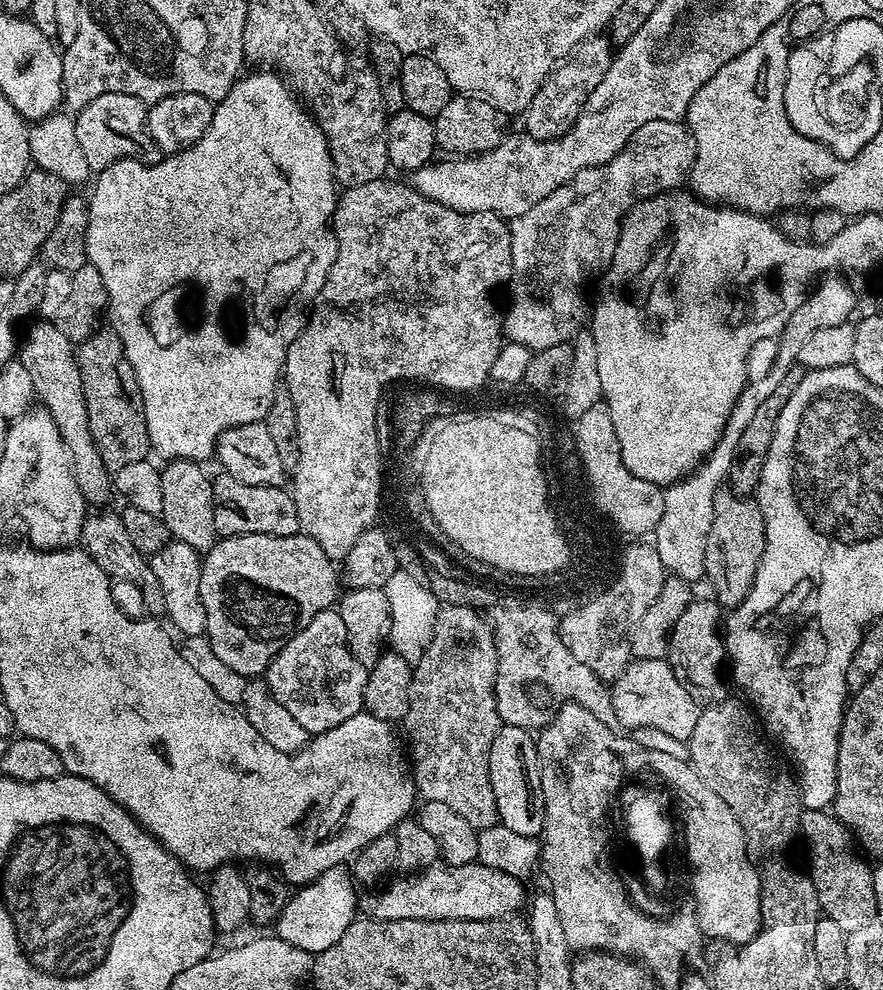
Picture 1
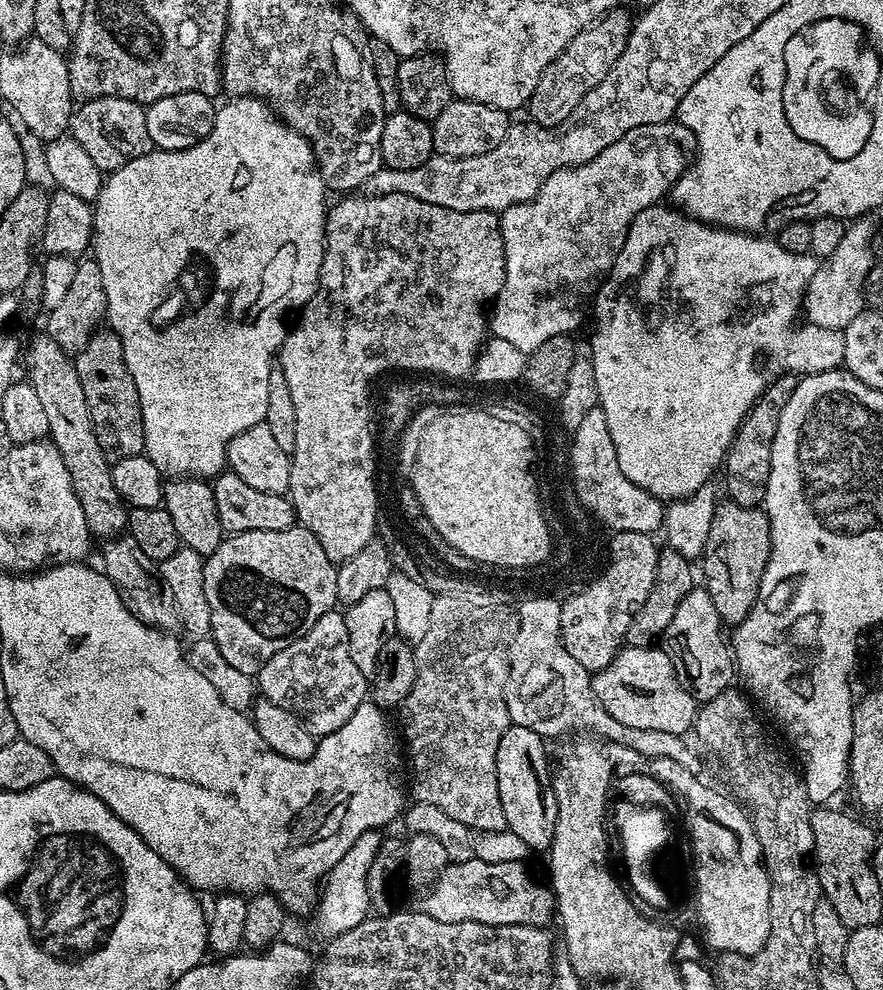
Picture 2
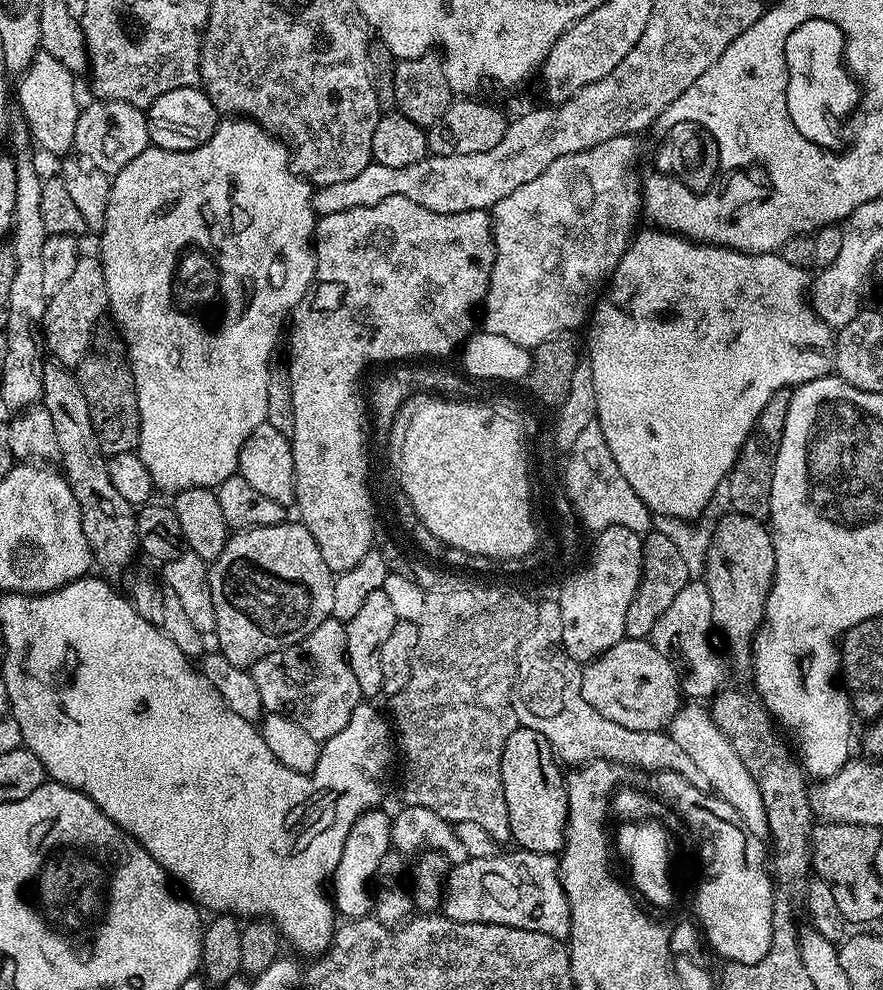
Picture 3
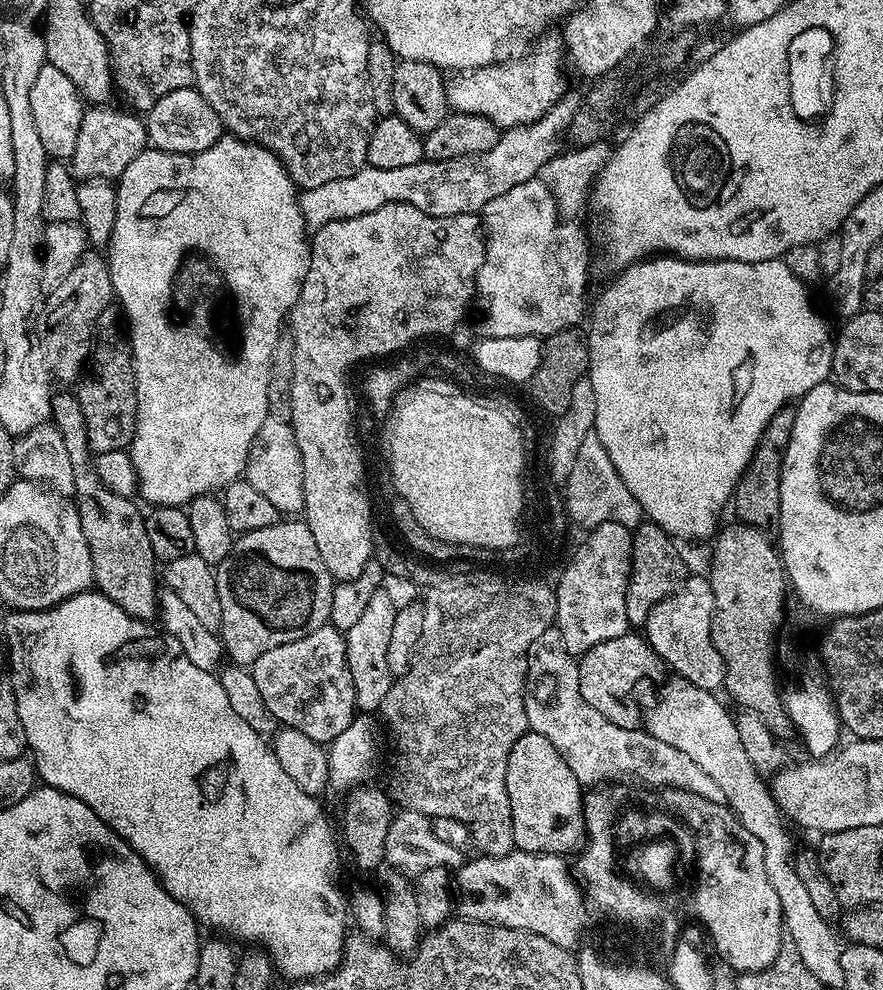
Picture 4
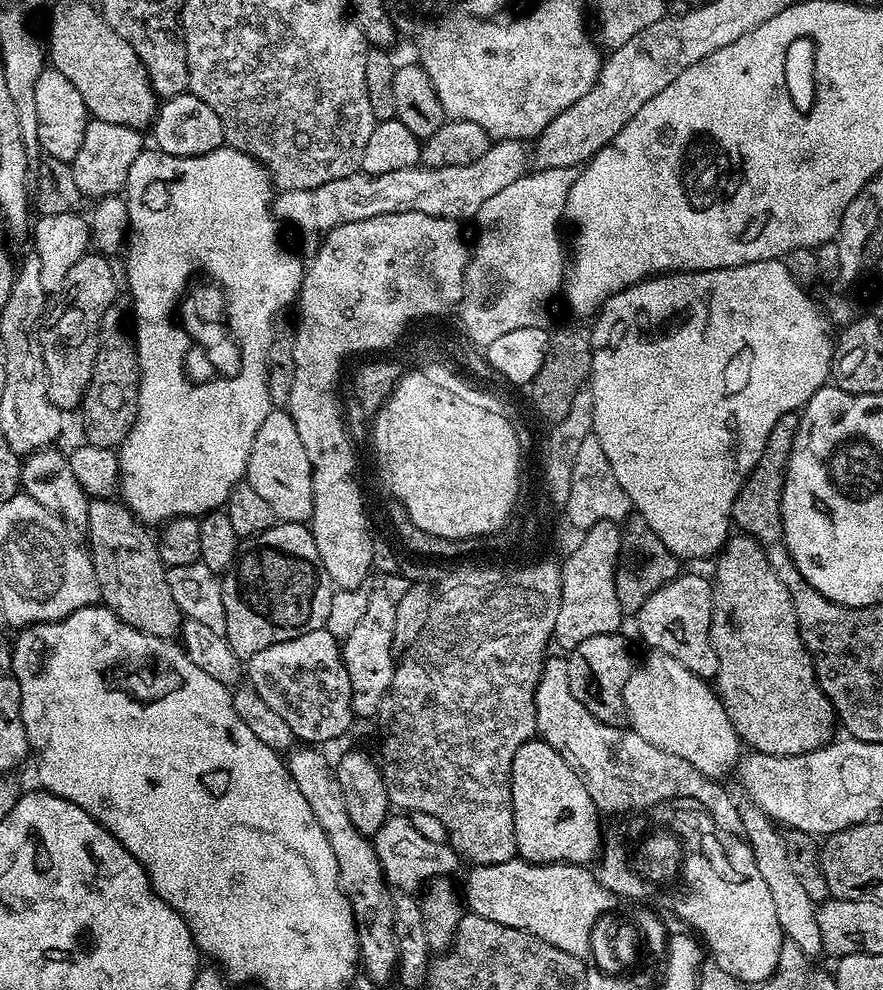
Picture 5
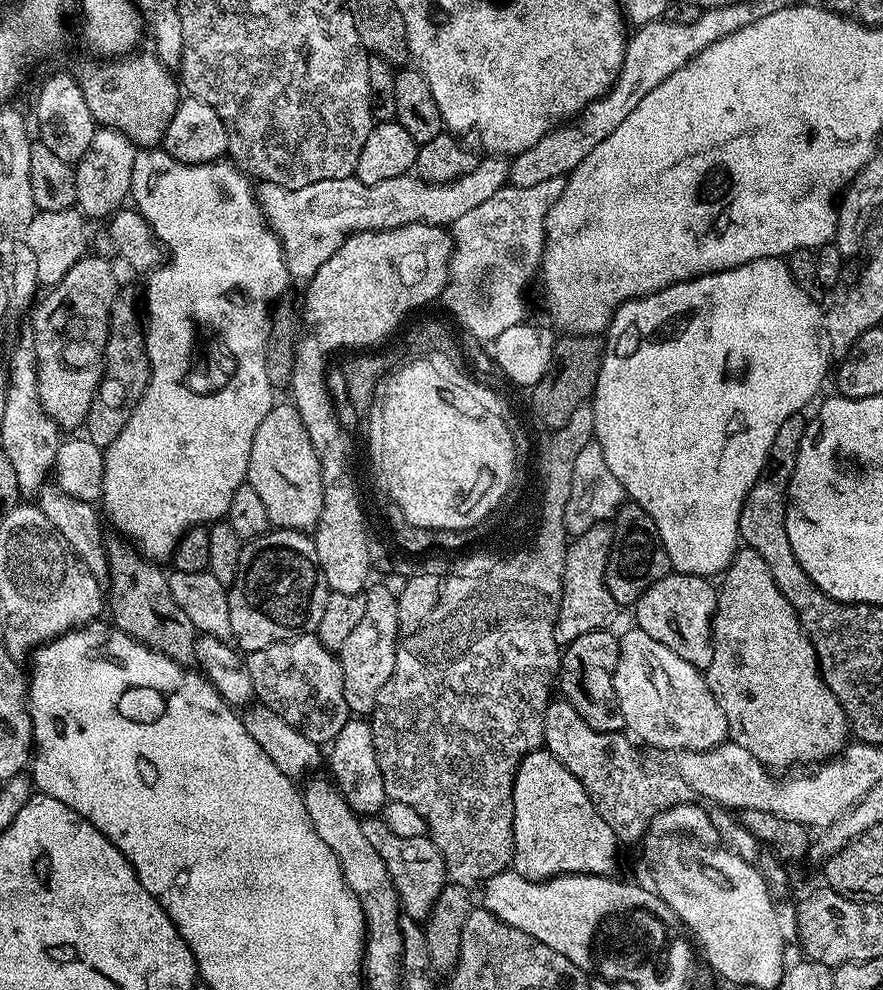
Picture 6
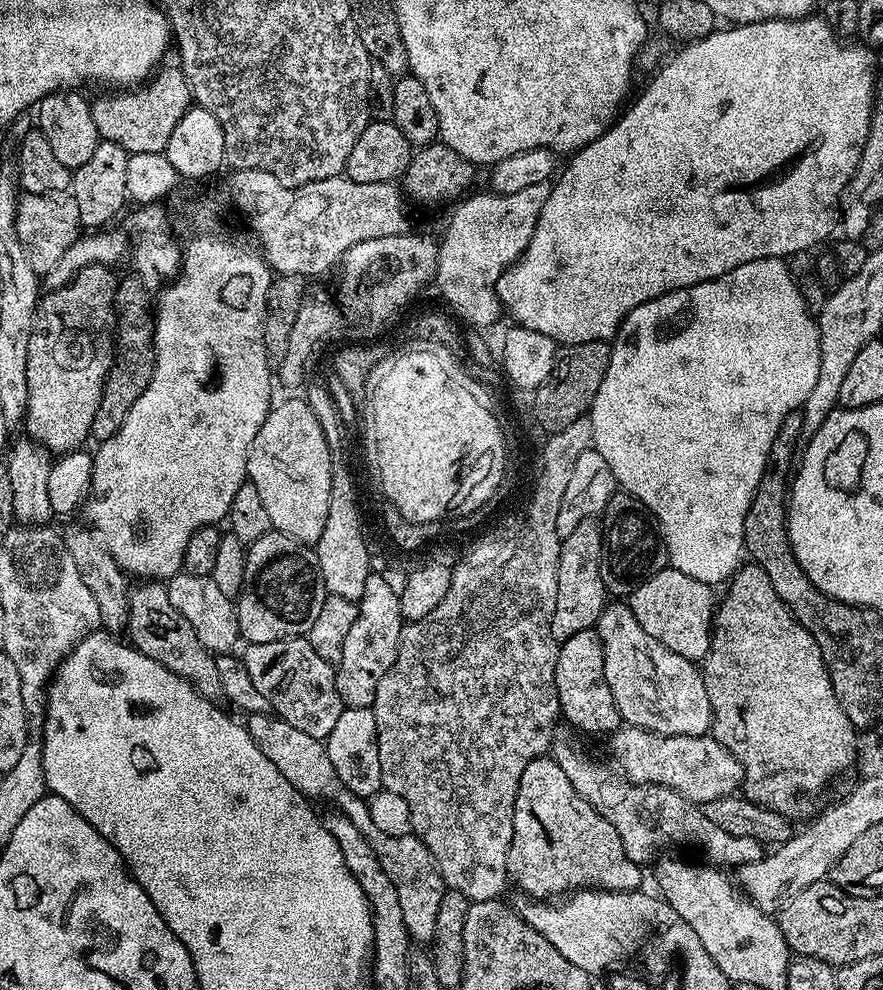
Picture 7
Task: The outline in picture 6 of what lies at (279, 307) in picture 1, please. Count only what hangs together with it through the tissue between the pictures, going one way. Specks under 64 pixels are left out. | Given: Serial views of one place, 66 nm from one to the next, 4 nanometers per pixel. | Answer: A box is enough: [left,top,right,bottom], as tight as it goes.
[100,147,290,562]

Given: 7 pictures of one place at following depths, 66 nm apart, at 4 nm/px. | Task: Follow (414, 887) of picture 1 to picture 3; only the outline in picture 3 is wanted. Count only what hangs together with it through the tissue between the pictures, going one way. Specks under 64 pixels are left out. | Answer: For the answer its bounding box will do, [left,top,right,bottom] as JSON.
[443,851,568,941]

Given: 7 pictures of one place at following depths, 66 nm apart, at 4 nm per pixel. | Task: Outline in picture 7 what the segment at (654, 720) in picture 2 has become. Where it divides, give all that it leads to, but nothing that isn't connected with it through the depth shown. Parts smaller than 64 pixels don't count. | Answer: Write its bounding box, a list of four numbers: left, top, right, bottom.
[556,630,621,734]

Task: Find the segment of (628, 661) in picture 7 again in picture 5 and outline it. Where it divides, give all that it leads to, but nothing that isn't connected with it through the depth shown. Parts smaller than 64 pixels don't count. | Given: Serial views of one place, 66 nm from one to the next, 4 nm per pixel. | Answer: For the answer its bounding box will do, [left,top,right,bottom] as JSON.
[624,650,742,778]

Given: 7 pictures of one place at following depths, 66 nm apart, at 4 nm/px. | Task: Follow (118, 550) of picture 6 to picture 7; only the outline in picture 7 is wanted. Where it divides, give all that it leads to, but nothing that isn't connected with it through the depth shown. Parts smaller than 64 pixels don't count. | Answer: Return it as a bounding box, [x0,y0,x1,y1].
[127,582,223,702]

